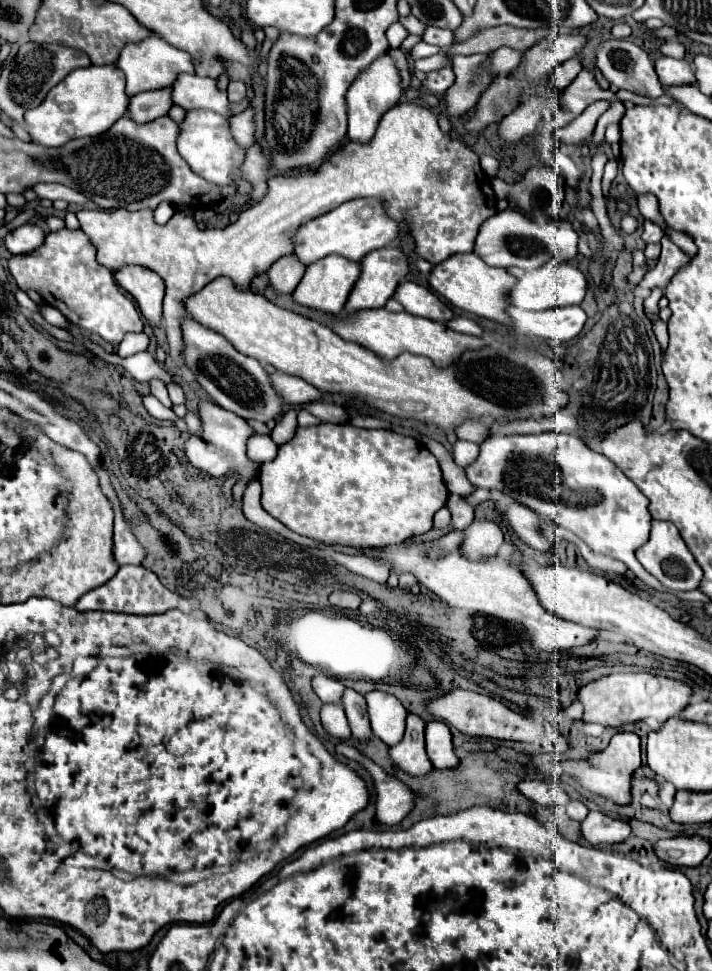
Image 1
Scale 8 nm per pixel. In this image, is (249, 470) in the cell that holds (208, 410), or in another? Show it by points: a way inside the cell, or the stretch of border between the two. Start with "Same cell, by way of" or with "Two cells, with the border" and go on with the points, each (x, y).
Same cell, by way of (225, 440)

